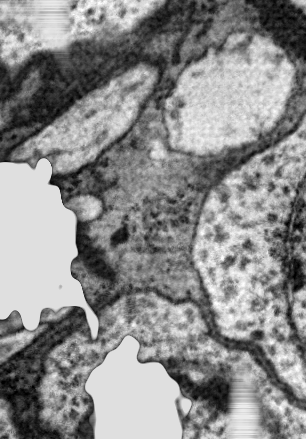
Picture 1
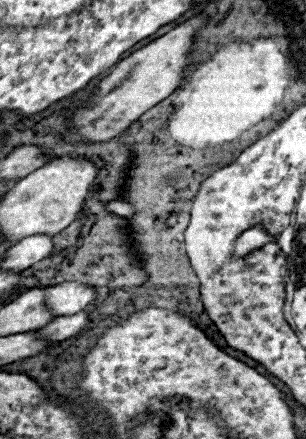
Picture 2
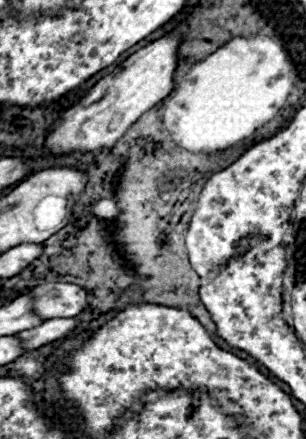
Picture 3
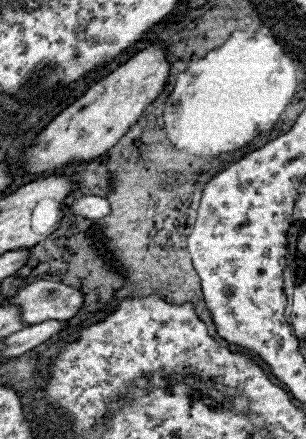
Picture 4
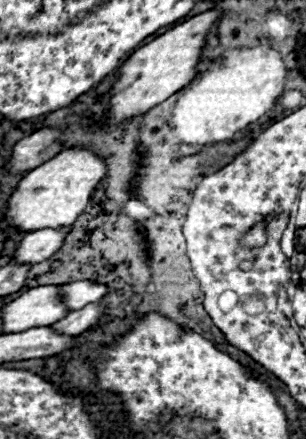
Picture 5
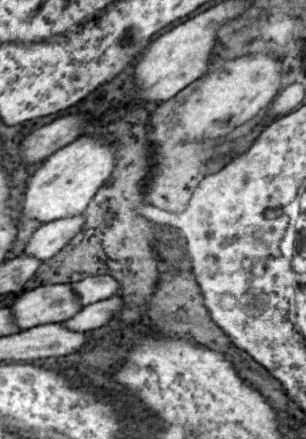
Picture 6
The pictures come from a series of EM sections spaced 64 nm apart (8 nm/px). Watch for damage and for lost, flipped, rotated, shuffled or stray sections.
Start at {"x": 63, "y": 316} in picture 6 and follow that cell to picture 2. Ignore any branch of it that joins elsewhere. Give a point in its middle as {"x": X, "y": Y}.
{"x": 29, "y": 311}

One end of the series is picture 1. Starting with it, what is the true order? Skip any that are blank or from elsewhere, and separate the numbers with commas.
1, 4, 3, 2, 5, 6

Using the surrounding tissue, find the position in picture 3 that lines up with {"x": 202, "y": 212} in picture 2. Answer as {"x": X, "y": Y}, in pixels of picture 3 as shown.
{"x": 202, "y": 212}

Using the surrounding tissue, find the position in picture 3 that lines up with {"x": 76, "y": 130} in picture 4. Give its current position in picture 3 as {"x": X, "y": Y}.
{"x": 76, "y": 130}

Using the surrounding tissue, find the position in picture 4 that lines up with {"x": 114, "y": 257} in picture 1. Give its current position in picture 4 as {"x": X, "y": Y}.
{"x": 114, "y": 257}

